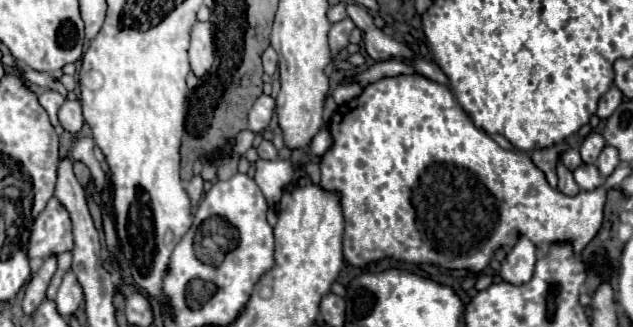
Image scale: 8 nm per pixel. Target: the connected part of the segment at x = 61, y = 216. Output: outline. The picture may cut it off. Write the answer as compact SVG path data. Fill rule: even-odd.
M53 197L31 225L27 257L45 259L51 253L73 249L73 233L67 209Z

